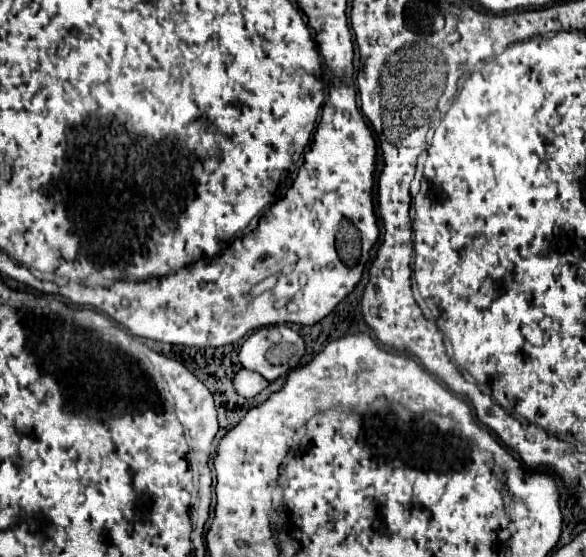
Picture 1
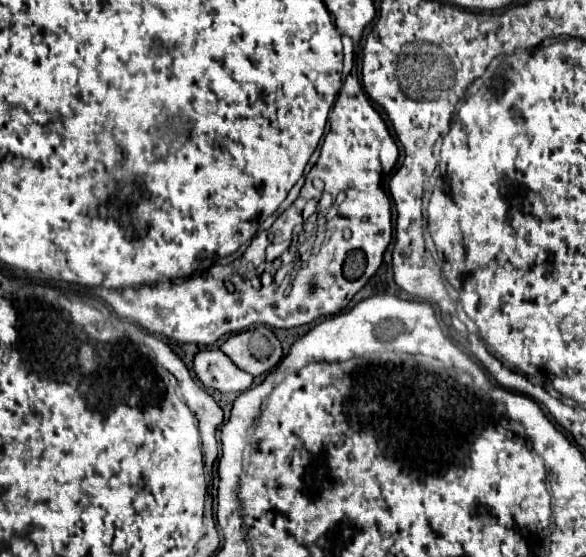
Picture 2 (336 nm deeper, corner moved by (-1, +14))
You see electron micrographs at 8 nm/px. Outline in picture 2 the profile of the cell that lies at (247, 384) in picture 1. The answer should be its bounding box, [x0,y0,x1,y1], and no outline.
[193,350,253,392]

